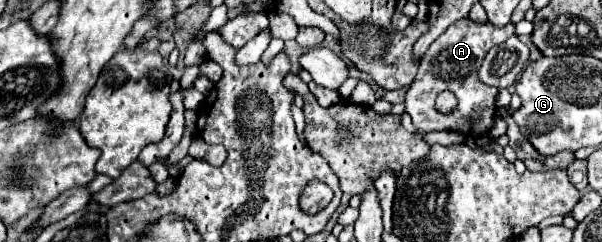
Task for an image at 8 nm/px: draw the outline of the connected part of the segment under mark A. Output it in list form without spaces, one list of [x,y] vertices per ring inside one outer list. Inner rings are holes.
[[[470,17],[458,19],[454,25],[450,25],[424,53],[416,79],[406,91],[406,111],[412,117],[412,123],[418,133],[428,131],[460,131],[468,133],[472,137],[480,137],[490,131],[494,125],[496,115],[496,97],[498,89],[490,85],[482,85],[478,81],[478,65],[482,65],[484,55],[490,47],[504,43],[510,35],[514,35],[514,23],[508,23],[504,27],[494,27],[490,21],[478,23]],[[442,91],[452,91],[458,99],[458,105],[452,113],[440,113],[436,111],[434,103],[436,97]]]

